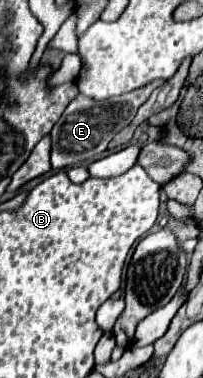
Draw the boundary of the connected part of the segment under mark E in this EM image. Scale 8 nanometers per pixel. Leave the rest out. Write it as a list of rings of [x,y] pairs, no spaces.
[[[156,79],[132,93],[124,93],[106,101],[96,101],[96,99],[88,99],[84,95],[78,95],[62,113],[62,117],[56,121],[54,129],[50,131],[52,137],[52,167],[60,169],[60,167],[68,167],[86,159],[92,159],[96,155],[100,155],[106,145],[110,143],[112,135],[118,133],[122,127],[130,125],[138,107],[150,97],[150,93],[164,84],[164,79]]]

